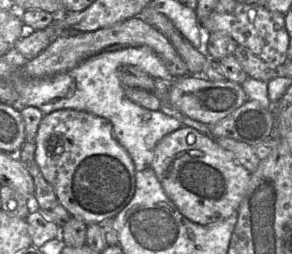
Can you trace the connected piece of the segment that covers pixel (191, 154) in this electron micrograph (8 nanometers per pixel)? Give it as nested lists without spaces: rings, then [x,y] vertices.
[[[188,126],[167,134],[157,143],[150,167],[179,212],[200,225],[223,221],[236,212],[248,191],[251,177],[232,152]]]

